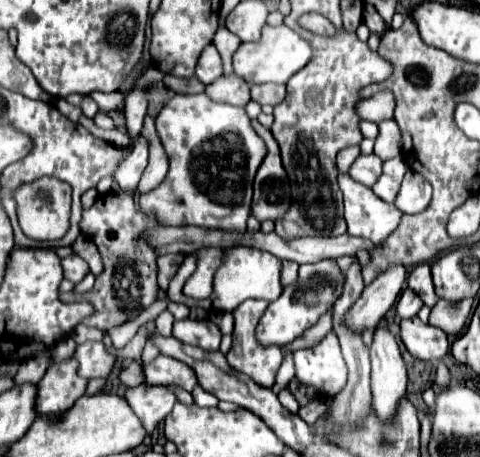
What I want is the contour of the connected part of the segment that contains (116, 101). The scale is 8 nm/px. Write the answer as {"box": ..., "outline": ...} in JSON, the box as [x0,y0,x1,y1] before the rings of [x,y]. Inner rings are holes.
{"box":[90,91,124,111],"outline":[[[94,91],[92,95],[90,95],[96,103],[98,103],[98,107],[100,107],[100,111],[112,111],[112,109],[120,109],[122,107],[122,103],[124,103],[124,95],[122,93],[98,93],[98,91]]]}

